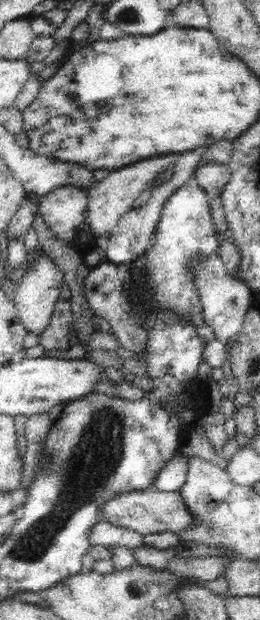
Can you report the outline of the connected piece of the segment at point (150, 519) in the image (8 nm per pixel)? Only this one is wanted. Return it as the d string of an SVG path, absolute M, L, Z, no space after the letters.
M153 488L129 491L115 495L99 508L101 518L109 524L124 526L139 534L155 534L156 532L174 532L177 534L194 525L194 518L187 512L184 498L178 491L161 492Z

